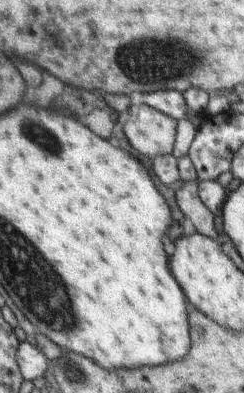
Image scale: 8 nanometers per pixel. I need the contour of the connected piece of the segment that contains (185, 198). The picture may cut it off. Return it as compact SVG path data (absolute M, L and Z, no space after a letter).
M198 179L185 181L184 185L176 191L178 207L185 217L192 221L198 232L218 240L218 235L214 228L215 214L202 203L198 191L198 182Z

